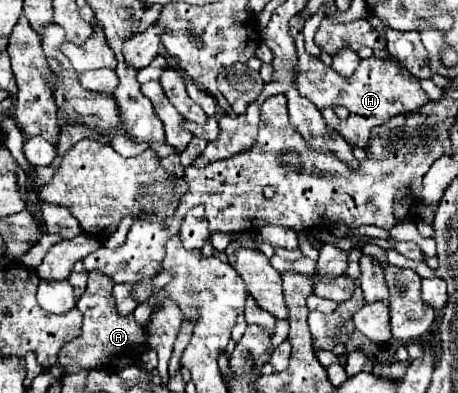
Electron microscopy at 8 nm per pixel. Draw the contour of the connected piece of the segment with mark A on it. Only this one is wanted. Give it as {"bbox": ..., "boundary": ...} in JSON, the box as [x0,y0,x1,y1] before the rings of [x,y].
{"bbox":[59,272,147,372],"boundary":[[[99,272],[89,274],[87,290],[77,300],[77,308],[83,314],[83,328],[77,340],[67,342],[59,350],[59,362],[67,368],[67,372],[77,372],[79,368],[107,368],[115,370],[117,366],[138,366],[139,359],[147,350],[147,334],[141,326],[135,324],[133,316],[119,316],[115,310],[115,302],[111,296],[113,280],[107,276],[99,276]]]}

